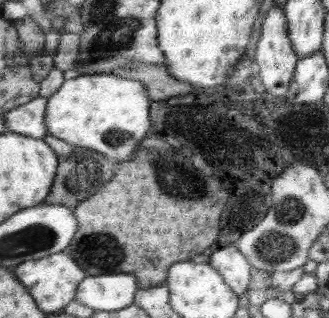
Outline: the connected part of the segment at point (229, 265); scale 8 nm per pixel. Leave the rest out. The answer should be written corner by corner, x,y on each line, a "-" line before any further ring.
230,244
227,248
213,252
209,264
222,274
227,285
235,292
239,292
239,296
246,294
253,269
248,259
239,252
236,246

